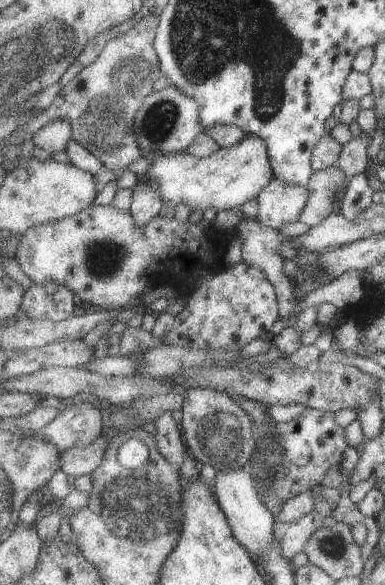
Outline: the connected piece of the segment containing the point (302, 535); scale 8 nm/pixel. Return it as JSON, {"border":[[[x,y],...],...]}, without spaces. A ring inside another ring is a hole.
{"border":[[[325,499],[312,513],[305,515],[294,523],[275,522],[274,535],[282,548],[283,556],[290,561],[306,547],[309,537],[322,528],[322,521],[332,515],[332,505]]]}

